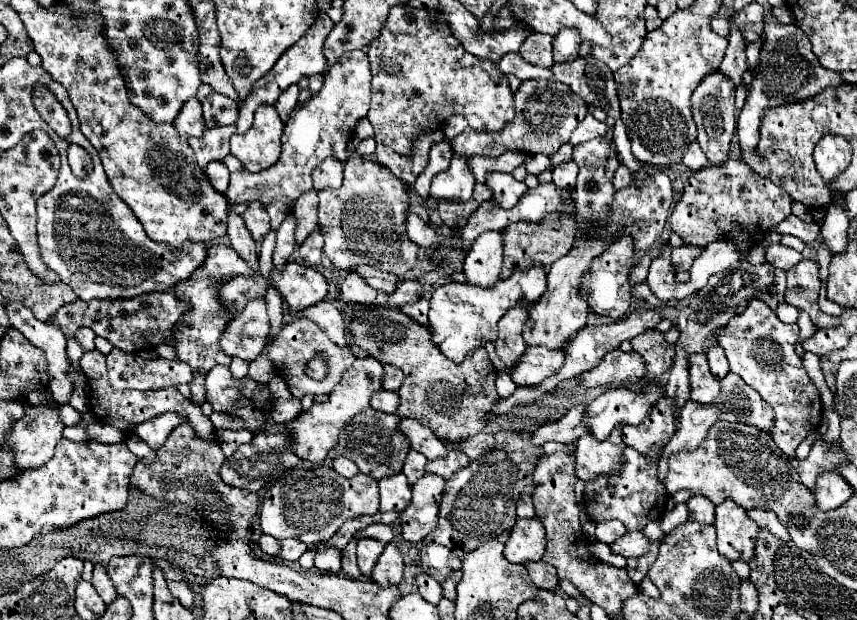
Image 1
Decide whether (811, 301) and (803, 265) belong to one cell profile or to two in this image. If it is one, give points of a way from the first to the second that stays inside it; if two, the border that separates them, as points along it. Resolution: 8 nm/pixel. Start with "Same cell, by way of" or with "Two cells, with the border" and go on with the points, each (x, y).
Same cell, by way of (811, 283)

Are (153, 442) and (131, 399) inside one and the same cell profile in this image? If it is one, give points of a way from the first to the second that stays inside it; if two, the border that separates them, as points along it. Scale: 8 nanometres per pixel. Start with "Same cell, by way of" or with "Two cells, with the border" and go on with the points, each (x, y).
Two cells, with the border (134, 432), (136, 426), (139, 426), (142, 422), (151, 420), (166, 412), (177, 412), (186, 416), (186, 422)

